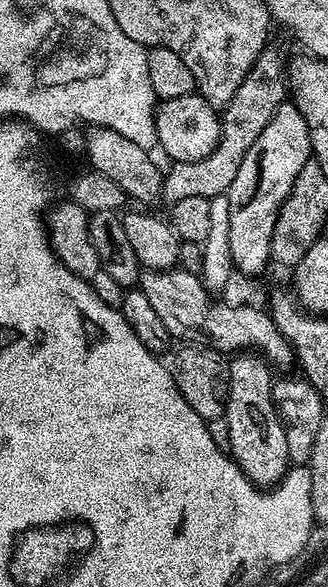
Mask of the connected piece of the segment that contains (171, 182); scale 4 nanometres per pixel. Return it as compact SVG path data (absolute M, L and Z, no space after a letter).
M265 47L260 57L254 62L252 69L246 74L242 86L238 86L234 98L230 98L228 105L223 108L220 141L214 151L204 160L188 160L185 164L173 163L172 169L167 169L162 193L165 205L171 206L182 202L182 198L211 200L213 196L222 196L227 193L230 182L234 182L234 177L238 175L238 166L242 166L242 158L246 158L246 150L250 150L250 146L254 146L254 142L258 142L258 134L262 134L262 130L266 130L266 126L274 118L278 106L285 103L286 100L286 59L284 60L283 54L278 49L272 47Z

